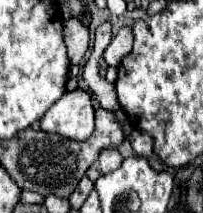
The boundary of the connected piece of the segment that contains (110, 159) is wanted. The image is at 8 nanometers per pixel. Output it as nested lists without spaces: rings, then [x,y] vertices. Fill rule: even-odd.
[[[106,149],[106,151],[102,151],[100,157],[90,165],[90,169],[86,171],[86,175],[88,175],[90,181],[96,181],[100,175],[106,175],[106,173],[118,169],[120,163],[122,163],[122,155],[120,155],[118,151]]]

